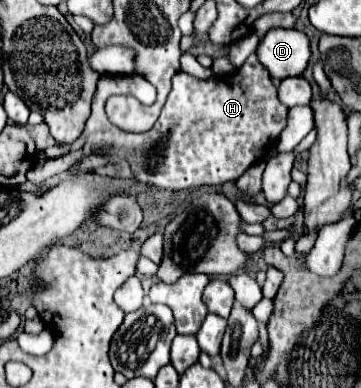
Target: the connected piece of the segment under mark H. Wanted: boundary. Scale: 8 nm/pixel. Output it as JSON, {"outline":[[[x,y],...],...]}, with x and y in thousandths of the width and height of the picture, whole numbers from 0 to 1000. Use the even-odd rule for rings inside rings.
{"outline":[[[695,139],[645,201],[607,201],[607,211],[551,206],[518,186],[490,186],[479,196],[479,227],[463,247],[440,309],[418,335],[396,345],[346,340],[296,309],[291,263],[313,245],[366,245],[391,265],[418,271],[432,258],[432,229],[382,191],[280,196],[258,253],[258,289],[230,335],[230,351],[241,356],[230,376],[235,407],[208,423],[208,438],[269,443],[285,454],[357,454],[391,474],[424,474],[435,485],[463,485],[463,490],[518,490],[518,485],[551,485],[562,474],[607,479],[657,464],[690,428],[729,412],[723,387],[734,381],[734,371],[745,381],[789,335],[795,289],[801,289],[801,278],[778,268],[767,227],[751,211],[740,175],[712,155],[712,139]]]}

